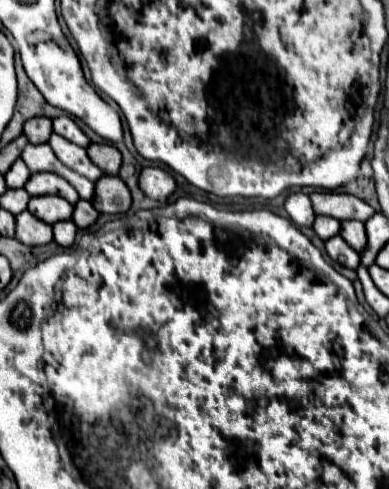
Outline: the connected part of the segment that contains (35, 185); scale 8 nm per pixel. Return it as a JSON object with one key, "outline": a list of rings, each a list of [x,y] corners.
{"outline":[[[48,171],[32,173],[28,183],[24,185],[24,189],[30,195],[60,195],[60,197],[68,199],[68,203],[72,203],[72,205],[76,205],[76,201],[80,199],[76,189],[66,179],[62,179],[56,173],[48,173]]]}

